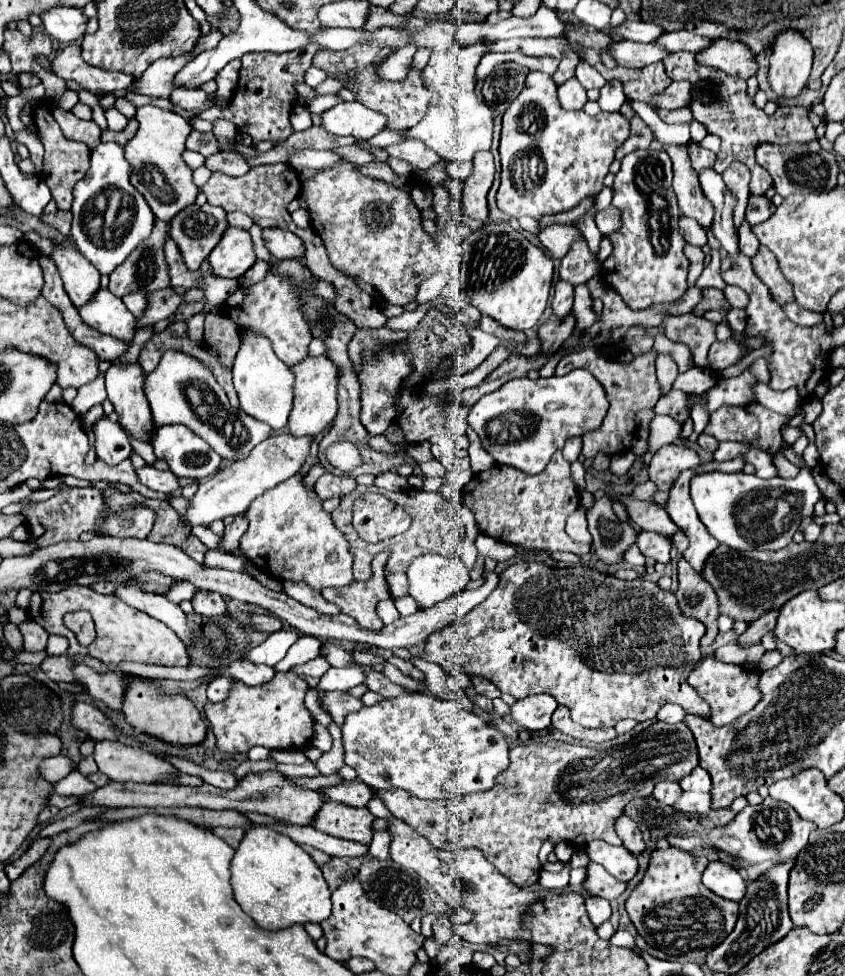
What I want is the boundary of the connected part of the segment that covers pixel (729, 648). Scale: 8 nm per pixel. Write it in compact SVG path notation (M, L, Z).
M737 641L724 645L715 651L717 661L729 661L729 663L743 663L759 661L765 654L766 649L761 645L751 645L751 647L741 647Z

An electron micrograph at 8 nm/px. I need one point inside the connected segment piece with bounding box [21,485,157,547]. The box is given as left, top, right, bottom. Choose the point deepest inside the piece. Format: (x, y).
(72, 510)

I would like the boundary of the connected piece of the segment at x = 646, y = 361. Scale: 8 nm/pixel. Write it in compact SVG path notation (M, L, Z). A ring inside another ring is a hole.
M583 347L579 351L565 355L555 369L555 375L567 375L571 369L577 369L577 367L587 369L589 373L593 373L603 383L603 387L607 391L607 399L609 399L611 407L609 407L607 417L603 419L603 425L597 431L585 433L581 437L583 439L583 451L581 453L585 457L595 457L597 453L607 453L607 451L623 451L625 449L623 443L631 443L629 439L633 439L633 435L637 431L635 413L639 409L655 407L655 403L661 397L659 383L655 379L655 357L657 357L655 349L651 349L649 353L643 353L643 355L635 355L629 363L617 361L617 359L607 357L603 353L605 353L603 347Z

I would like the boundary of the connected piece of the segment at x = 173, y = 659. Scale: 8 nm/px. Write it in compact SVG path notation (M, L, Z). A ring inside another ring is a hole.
M70 585L67 589L57 593L41 592L41 599L31 601L27 615L31 611L31 619L35 619L49 635L63 635L69 637L69 653L63 657L49 657L47 661L41 663L41 669L45 671L45 675L53 681L75 681L73 673L71 673L71 661L69 655L81 653L81 655L91 655L97 657L105 663L119 663L119 661L139 661L139 663L151 663L151 665L187 665L189 657L185 653L185 645L181 643L181 639L177 639L177 633L169 627L165 627L165 623L149 617L143 611L137 611L133 607L129 607L127 603L123 603L121 599L115 599L115 595L99 595L97 591L93 591L89 586ZM85 609L93 615L95 621L95 629L97 629L97 637L89 647L79 645L79 641L75 641L73 633L69 629L65 629L63 625L63 615L67 611L79 611Z

